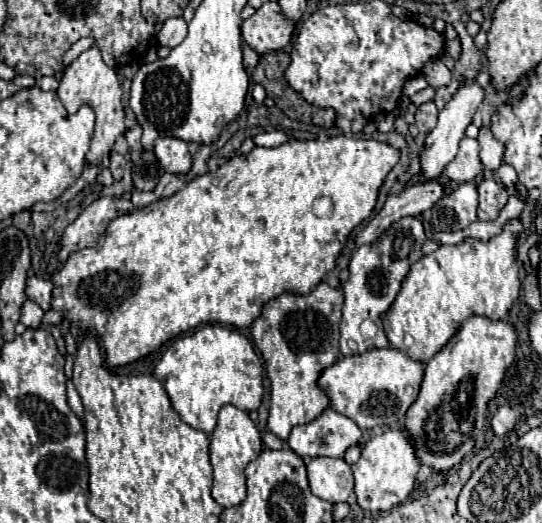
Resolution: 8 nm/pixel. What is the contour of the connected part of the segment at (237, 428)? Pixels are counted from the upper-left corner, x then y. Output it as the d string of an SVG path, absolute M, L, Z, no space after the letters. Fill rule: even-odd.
M225 405L219 411L217 417L217 427L209 437L209 455L211 455L211 465L215 473L213 481L213 499L221 507L233 507L245 501L247 497L247 485L245 485L245 467L261 453L263 443L261 435L255 427L255 423L249 419L249 415L233 405Z

